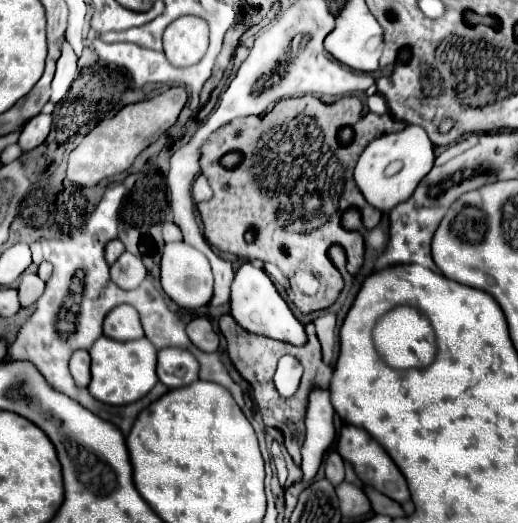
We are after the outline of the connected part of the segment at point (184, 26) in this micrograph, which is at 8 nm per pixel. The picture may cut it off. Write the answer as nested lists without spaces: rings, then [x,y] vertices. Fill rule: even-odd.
[[[179,17],[163,33],[163,51],[175,67],[191,67],[201,61],[207,45],[209,25],[201,17]]]

